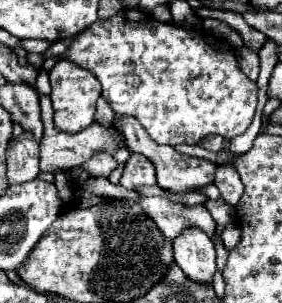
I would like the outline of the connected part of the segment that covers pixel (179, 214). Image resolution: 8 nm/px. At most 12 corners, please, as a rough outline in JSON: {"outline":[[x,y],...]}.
{"outline":[[139,196],[137,204],[173,240],[187,226],[209,236],[215,220],[205,206]]}

